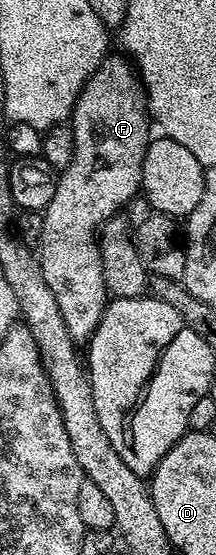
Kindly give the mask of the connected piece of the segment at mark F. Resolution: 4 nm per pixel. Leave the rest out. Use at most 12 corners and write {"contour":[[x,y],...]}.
{"contour":[[103,57],[68,122],[72,163],[42,214],[64,327],[89,342],[108,304],[102,226],[139,196],[146,90]]}

